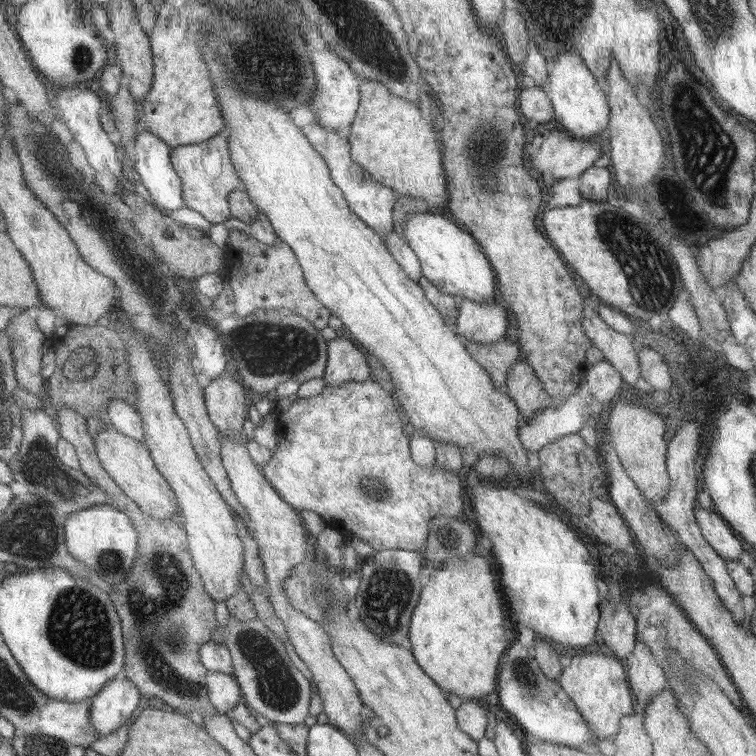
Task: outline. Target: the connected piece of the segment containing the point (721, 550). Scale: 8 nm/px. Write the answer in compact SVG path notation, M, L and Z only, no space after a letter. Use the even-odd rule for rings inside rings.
M703 508L695 510L695 520L697 520L705 540L713 548L713 552L717 552L727 562L739 560L739 554L743 552L743 548L741 548L739 538L735 538L735 532L729 526L729 522L725 522L713 510L703 510Z

